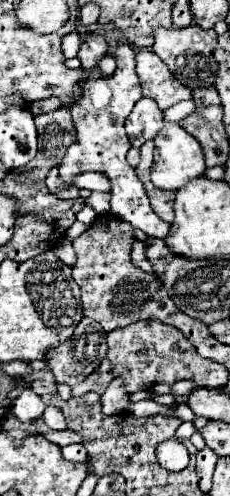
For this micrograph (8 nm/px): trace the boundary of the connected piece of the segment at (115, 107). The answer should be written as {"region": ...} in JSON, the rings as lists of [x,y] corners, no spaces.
{"region":[[[121,43],[115,47],[115,59],[117,59],[117,69],[115,73],[103,81],[103,89],[109,95],[97,95],[97,79],[94,77],[85,78],[83,93],[81,97],[71,105],[71,115],[73,123],[77,129],[77,139],[75,143],[67,149],[61,165],[59,165],[59,179],[69,187],[73,181],[73,175],[81,171],[97,171],[103,173],[111,179],[113,185],[113,195],[111,195],[111,211],[123,221],[129,221],[135,229],[145,231],[149,237],[159,237],[165,239],[169,235],[169,223],[161,221],[151,205],[149,197],[141,185],[141,181],[135,175],[135,169],[125,161],[127,151],[131,149],[129,137],[125,133],[125,119],[131,113],[133,105],[141,99],[141,85],[139,77],[135,73],[135,51],[129,43]]]}

